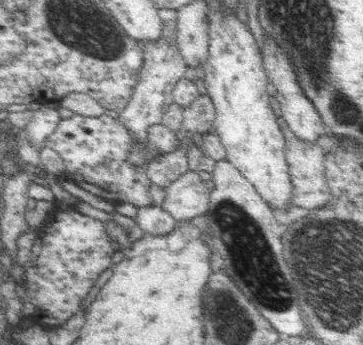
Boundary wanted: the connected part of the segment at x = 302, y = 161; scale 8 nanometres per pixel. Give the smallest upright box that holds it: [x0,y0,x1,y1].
[278,118,330,209]

